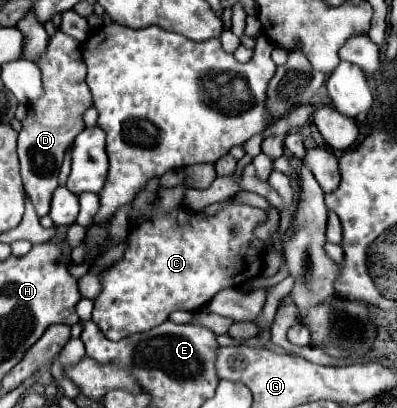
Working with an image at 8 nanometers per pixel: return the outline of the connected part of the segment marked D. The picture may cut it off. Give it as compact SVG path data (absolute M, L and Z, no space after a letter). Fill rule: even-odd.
M57 30L49 36L47 50L35 60L41 70L43 94L37 98L29 110L23 128L19 132L19 162L21 162L21 178L25 184L25 192L31 198L37 216L49 214L53 190L59 186L57 176L63 164L67 148L73 144L75 136L83 132L83 114L93 106L89 86L85 84L85 62L81 56L81 44Z

